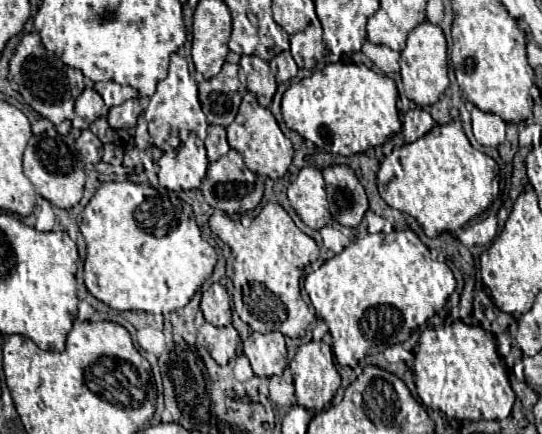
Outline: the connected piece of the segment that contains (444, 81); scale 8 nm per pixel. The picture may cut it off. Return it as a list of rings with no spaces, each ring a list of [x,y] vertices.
[[[422,22],[408,34],[406,48],[400,52],[400,74],[404,82],[404,92],[406,96],[416,102],[418,106],[430,106],[434,104],[440,94],[448,88],[450,80],[448,78],[448,54],[447,42],[442,28]]]

